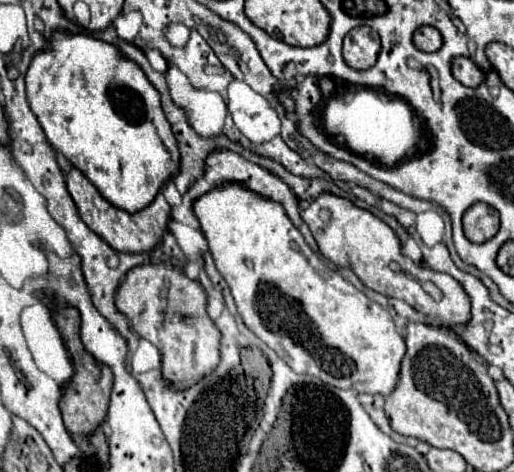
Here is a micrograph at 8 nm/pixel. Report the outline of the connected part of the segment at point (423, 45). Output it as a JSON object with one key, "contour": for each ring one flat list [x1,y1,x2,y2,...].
{"contour":[[421,26,415,36,413,36,413,42,419,50,423,52,437,52,441,46,443,46,443,38,439,34,437,28,433,26]]}

